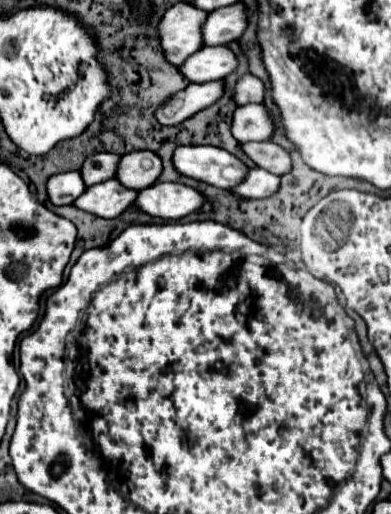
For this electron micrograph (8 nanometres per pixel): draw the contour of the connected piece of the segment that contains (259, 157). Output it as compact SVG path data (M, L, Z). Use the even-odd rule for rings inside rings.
M271 141L243 143L241 149L257 167L271 171L273 175L285 175L285 171L289 171L289 167L291 167L289 153Z

